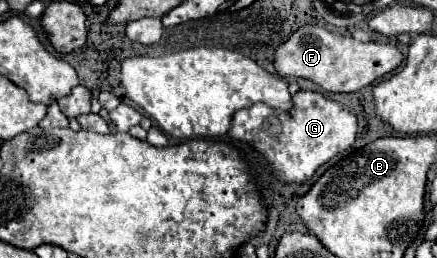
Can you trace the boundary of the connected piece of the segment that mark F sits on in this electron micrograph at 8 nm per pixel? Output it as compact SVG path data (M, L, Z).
M313 24L299 28L275 52L275 70L279 76L307 78L327 92L357 92L395 70L401 62L403 54L393 44L357 42L351 36L335 36L329 30Z

